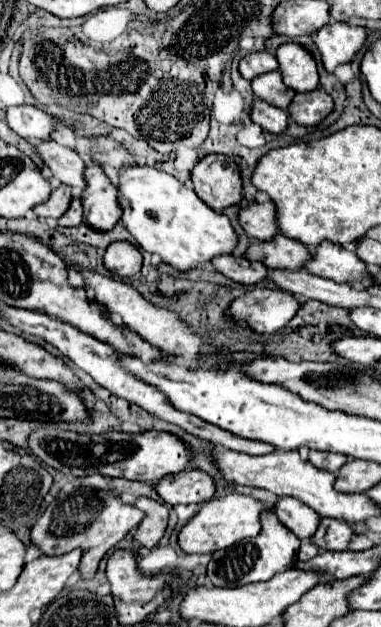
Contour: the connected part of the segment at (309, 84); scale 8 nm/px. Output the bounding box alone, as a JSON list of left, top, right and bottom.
[275,43,319,93]

